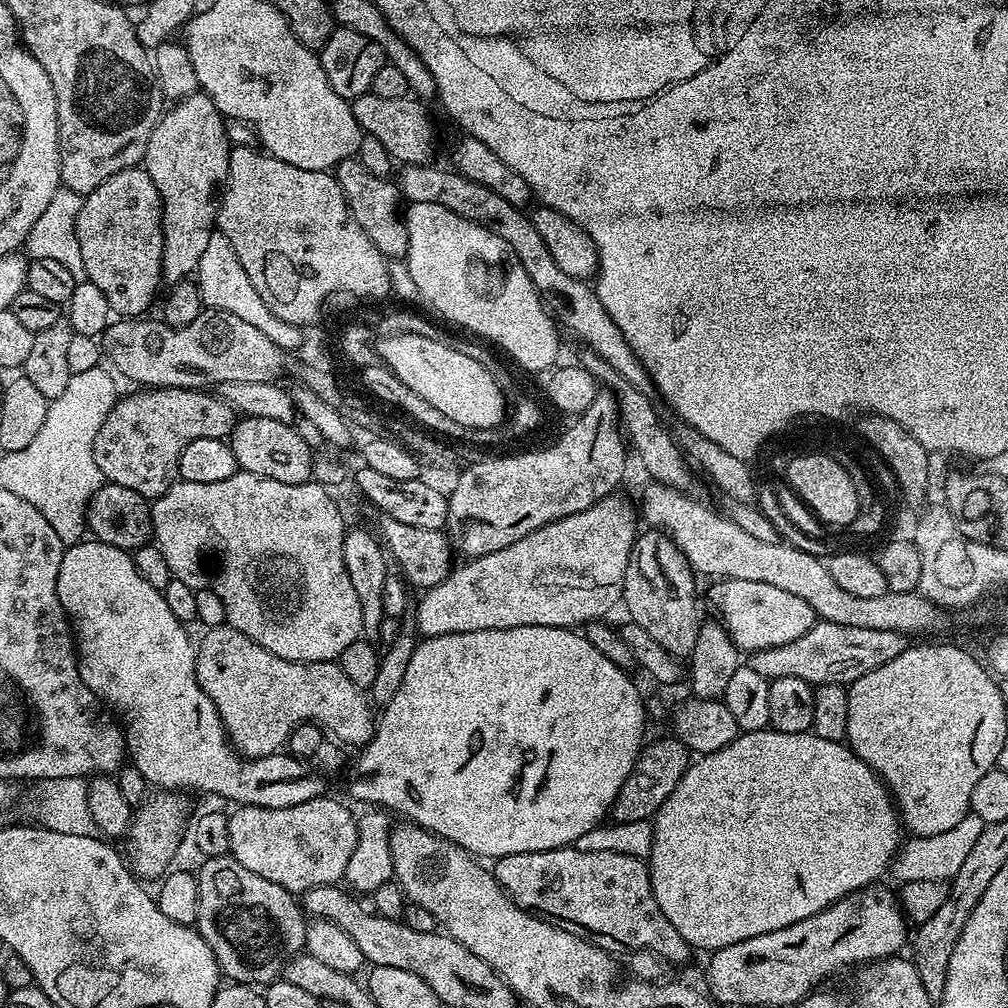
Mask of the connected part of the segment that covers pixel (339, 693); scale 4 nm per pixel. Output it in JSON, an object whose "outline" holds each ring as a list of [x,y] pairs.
{"outline":[[[227,626],[210,628],[203,634],[205,636],[196,644],[196,677],[210,702],[214,702],[232,747],[241,756],[257,760],[263,756],[277,755],[287,745],[288,737],[297,724],[309,722],[323,726],[341,745],[367,744],[374,731],[374,712],[372,716],[369,697],[354,686],[346,674],[342,674],[339,663],[331,660],[313,664],[290,662],[286,658],[278,658],[278,654],[270,654],[270,650],[258,646],[258,642]]]}

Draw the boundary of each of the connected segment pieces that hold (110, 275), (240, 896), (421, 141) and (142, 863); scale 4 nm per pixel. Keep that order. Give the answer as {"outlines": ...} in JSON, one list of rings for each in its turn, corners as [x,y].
{"outlines":[[[[137,166],[126,170],[118,170],[118,174],[110,174],[110,178],[106,178],[106,182],[102,182],[102,186],[98,186],[94,191],[87,193],[82,202],[82,210],[78,210],[76,233],[78,234],[78,246],[82,250],[82,266],[86,266],[87,280],[94,286],[98,286],[98,290],[102,290],[106,302],[110,302],[113,313],[120,318],[143,317],[147,313],[144,311],[155,302],[156,291],[162,288],[162,246],[164,245],[164,213],[160,207],[158,186],[154,186],[154,182],[146,169]]],[[[230,854],[209,856],[203,861],[196,876],[198,882],[198,918],[194,925],[197,932],[210,946],[221,973],[229,981],[253,986],[267,986],[281,979],[289,960],[300,955],[306,948],[306,916],[297,897],[266,878],[258,878],[254,870],[246,870]]],[[[367,91],[351,102],[352,113],[361,133],[378,138],[382,146],[392,155],[393,161],[405,164],[427,164],[436,152],[436,128],[425,105],[411,95],[402,98],[378,98],[378,94]]],[[[160,790],[155,794],[149,795],[144,803],[133,811],[131,824],[126,833],[127,863],[130,865],[131,871],[144,882],[152,879],[155,881],[169,871],[168,863],[175,858],[176,851],[180,848],[180,831],[183,828],[185,831],[186,828],[184,800],[180,797],[183,795],[172,790]]]]}

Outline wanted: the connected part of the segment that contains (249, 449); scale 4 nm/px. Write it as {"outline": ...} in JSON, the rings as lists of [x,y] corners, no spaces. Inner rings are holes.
{"outline":[[[245,416],[237,419],[230,443],[241,472],[287,484],[306,484],[312,480],[314,449],[302,439],[302,434],[298,434],[292,424],[274,422],[274,418]]]}

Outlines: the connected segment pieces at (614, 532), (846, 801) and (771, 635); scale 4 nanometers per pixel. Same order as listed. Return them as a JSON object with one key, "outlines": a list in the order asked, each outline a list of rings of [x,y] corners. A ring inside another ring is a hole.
{"outlines":[[[[613,494],[584,512],[550,522],[526,534],[526,538],[494,550],[494,554],[469,559],[461,568],[460,565],[453,567],[452,573],[438,582],[438,586],[427,589],[415,605],[419,635],[427,638],[474,630],[506,630],[514,626],[575,629],[590,620],[607,617],[607,612],[621,603],[624,594],[626,566],[638,535],[636,520],[638,524],[637,509],[633,505],[631,508],[620,494]]],[[[771,726],[757,732],[741,732],[734,742],[730,742],[730,746],[722,746],[722,750],[714,750],[714,754],[693,759],[682,774],[678,786],[674,786],[674,794],[670,794],[670,798],[666,798],[666,802],[662,802],[656,811],[651,825],[652,849],[647,854],[646,863],[654,898],[658,906],[662,906],[662,914],[670,918],[674,930],[678,930],[678,934],[682,934],[682,938],[686,938],[686,942],[696,950],[734,946],[734,942],[746,942],[746,938],[758,938],[758,934],[782,930],[782,926],[802,922],[802,918],[810,918],[826,910],[826,906],[838,902],[843,896],[877,883],[881,879],[880,875],[889,871],[902,843],[902,821],[891,792],[876,775],[876,771],[862,762],[862,758],[858,758],[858,754],[854,754],[847,743],[816,738],[816,733],[811,730],[777,732]]],[[[721,579],[716,588],[716,608],[724,629],[730,634],[733,644],[741,653],[751,654],[770,646],[782,646],[802,638],[818,622],[816,611],[806,602],[778,586],[766,582]]]]}

